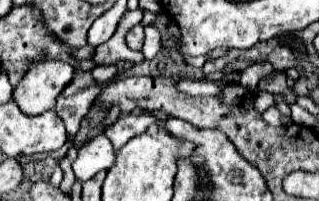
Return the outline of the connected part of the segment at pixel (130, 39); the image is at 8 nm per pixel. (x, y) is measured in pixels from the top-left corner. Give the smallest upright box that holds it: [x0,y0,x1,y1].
[126,26,144,50]

